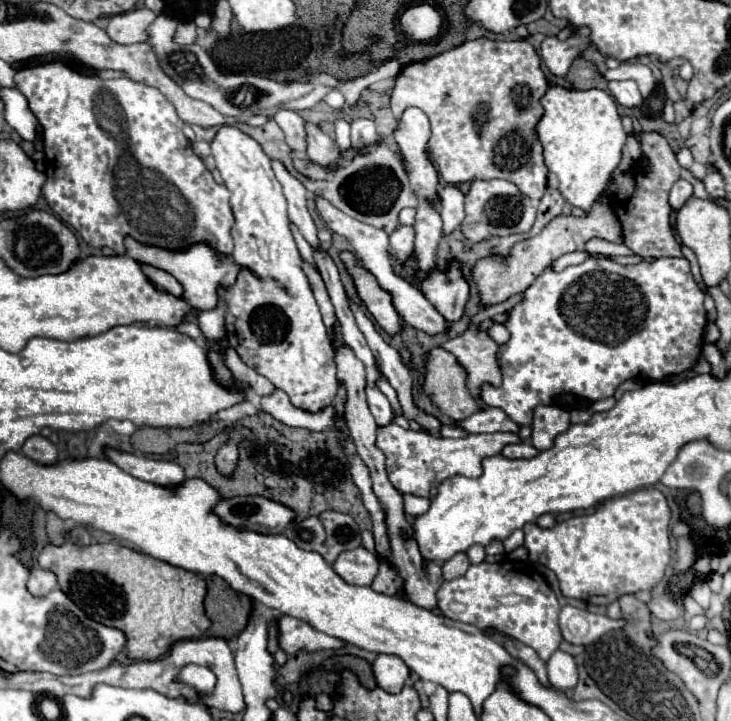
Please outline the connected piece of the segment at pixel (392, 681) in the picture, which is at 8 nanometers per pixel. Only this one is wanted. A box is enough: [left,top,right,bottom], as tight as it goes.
[373,655,409,693]

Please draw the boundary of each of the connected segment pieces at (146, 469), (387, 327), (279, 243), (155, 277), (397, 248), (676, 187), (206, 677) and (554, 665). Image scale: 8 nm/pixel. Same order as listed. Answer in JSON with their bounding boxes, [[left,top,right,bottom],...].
[[105,447,185,485],[339,251,403,337],[211,125,337,411],[143,265,183,297],[389,227,415,261],[669,179,693,209],[179,665,215,693],[547,649,577,689]]

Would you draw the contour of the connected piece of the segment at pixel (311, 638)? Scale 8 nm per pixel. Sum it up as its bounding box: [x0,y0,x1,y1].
[277,615,343,655]

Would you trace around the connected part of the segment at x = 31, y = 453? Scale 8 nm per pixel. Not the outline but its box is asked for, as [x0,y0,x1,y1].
[21,435,57,465]

